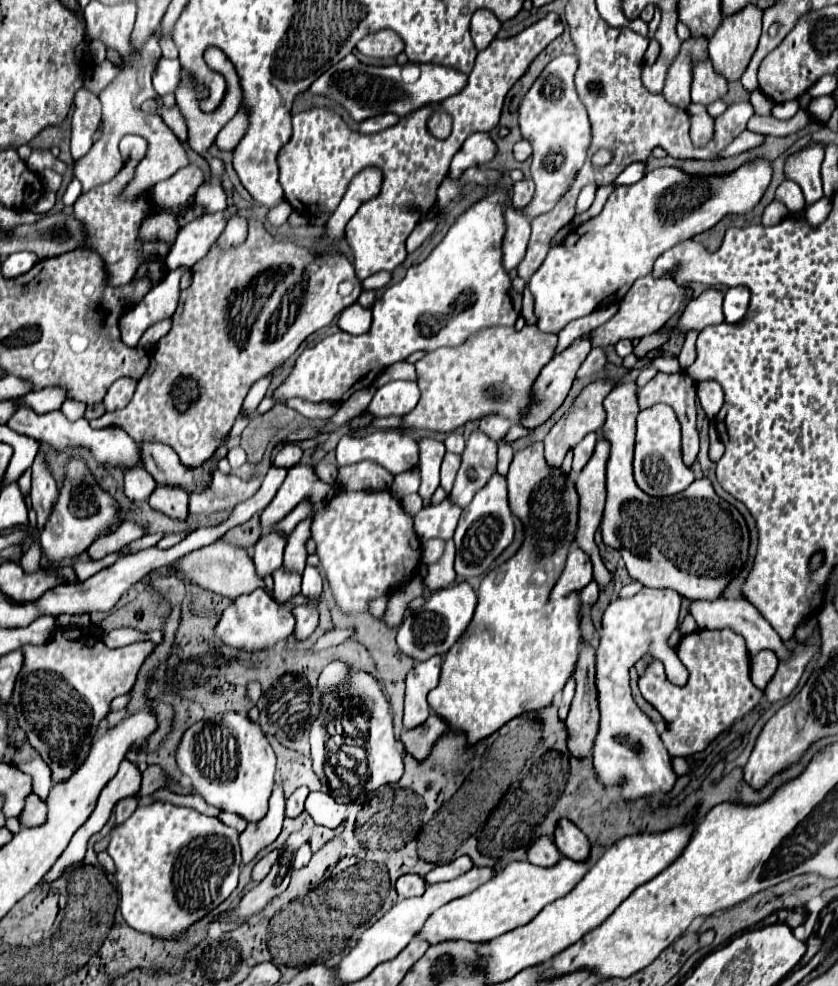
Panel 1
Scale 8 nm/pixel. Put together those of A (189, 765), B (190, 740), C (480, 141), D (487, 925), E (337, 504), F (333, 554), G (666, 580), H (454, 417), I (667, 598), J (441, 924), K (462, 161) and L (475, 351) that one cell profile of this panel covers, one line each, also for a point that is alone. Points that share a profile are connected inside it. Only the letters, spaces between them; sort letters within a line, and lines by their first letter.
A B
C K
D J
E F
G
H L
I

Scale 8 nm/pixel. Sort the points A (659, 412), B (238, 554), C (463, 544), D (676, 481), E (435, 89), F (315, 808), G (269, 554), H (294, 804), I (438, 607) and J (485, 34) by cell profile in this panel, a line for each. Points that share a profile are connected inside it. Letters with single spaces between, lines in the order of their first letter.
A D
B
C
E
F
G
H
I
J

